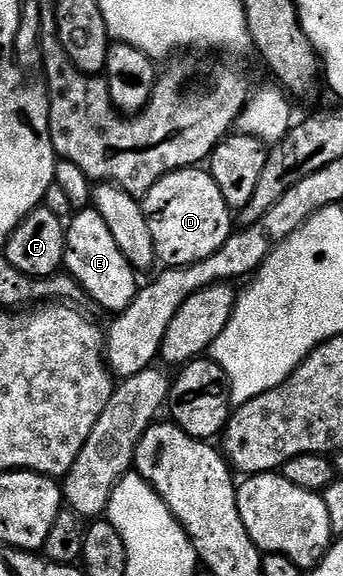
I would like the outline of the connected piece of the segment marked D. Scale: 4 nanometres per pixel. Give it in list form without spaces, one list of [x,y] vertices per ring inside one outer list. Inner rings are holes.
[[[200,167],[172,170],[144,194],[142,204],[157,258],[168,267],[193,265],[198,259],[206,259],[206,255],[214,255],[234,232],[233,210],[222,199],[218,183]]]

